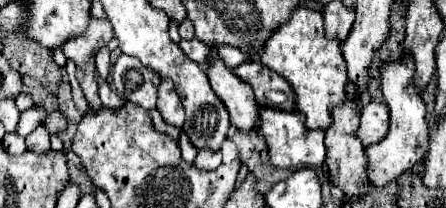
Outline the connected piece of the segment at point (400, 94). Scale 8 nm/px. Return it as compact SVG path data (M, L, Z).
M402 54L398 60L382 64L380 78L382 78L382 94L390 108L390 130L382 142L366 146L364 152L368 158L370 182L384 186L424 160L428 150L428 130L426 130L426 106L422 102L420 92L414 86L414 58Z

